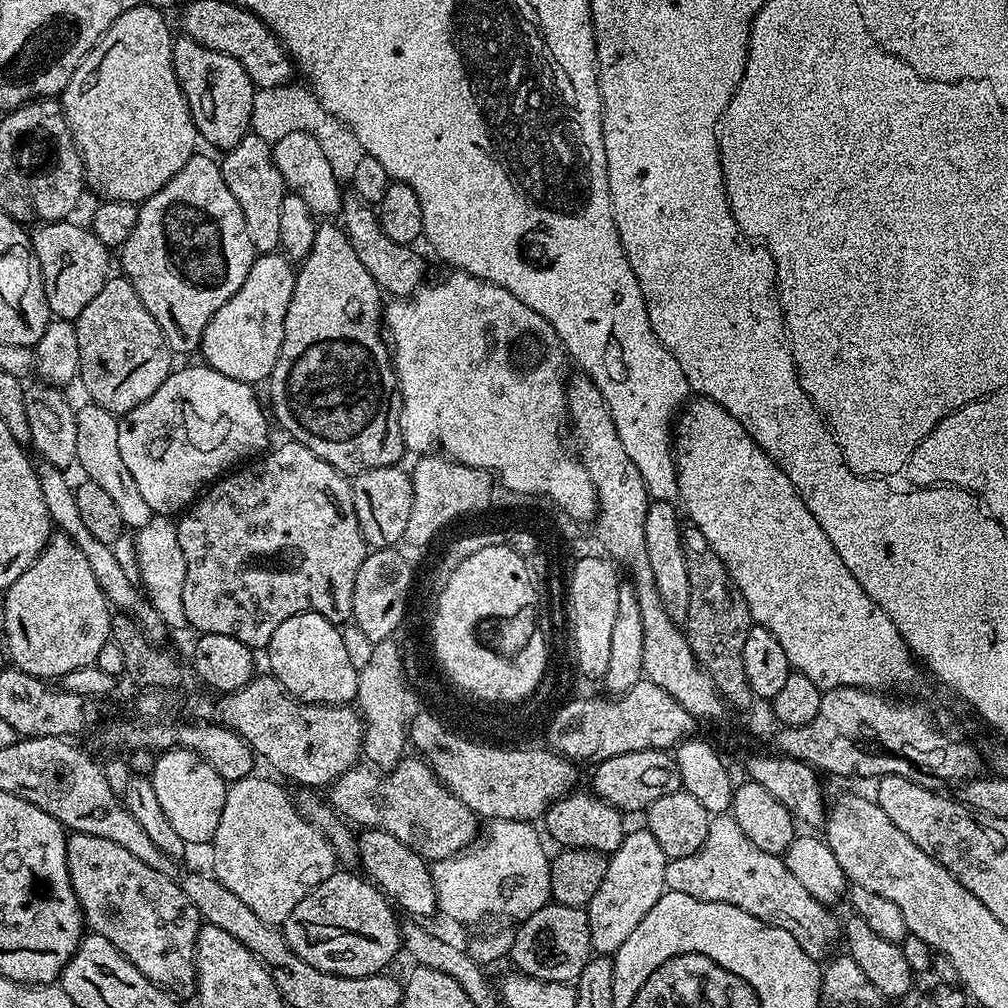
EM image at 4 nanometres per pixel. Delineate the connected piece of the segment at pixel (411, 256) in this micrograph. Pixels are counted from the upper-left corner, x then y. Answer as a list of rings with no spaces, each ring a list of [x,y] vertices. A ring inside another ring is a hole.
[[[348,194],[342,200],[342,227],[350,238],[350,246],[354,246],[354,254],[366,270],[370,270],[370,278],[378,285],[381,293],[392,298],[407,298],[425,283],[424,260],[415,251],[415,247],[394,242],[382,230],[380,220],[376,217],[373,205],[363,202],[357,195]]]

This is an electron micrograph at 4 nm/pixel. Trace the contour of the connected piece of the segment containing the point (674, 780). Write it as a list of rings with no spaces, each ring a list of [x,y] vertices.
[[[662,748],[650,750],[634,750],[630,754],[618,754],[614,758],[606,758],[595,765],[592,772],[591,791],[605,800],[610,806],[619,808],[621,813],[643,813],[662,794],[674,794],[681,791],[680,771],[676,765],[675,755]]]

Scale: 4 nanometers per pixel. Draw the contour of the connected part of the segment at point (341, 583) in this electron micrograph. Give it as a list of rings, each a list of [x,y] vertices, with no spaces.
[[[288,438],[285,441],[285,444],[278,445],[276,449],[273,447],[259,458],[221,476],[175,521],[178,546],[182,546],[182,554],[186,554],[186,582],[182,586],[182,606],[186,610],[188,628],[197,628],[197,633],[200,634],[230,634],[230,638],[238,638],[238,642],[253,650],[267,649],[274,630],[278,630],[278,626],[282,626],[286,618],[294,618],[303,612],[317,612],[334,625],[347,625],[352,619],[354,578],[358,578],[358,566],[362,566],[364,557],[370,551],[364,542],[364,535],[360,533],[358,514],[354,514],[354,498],[349,477],[334,470],[330,462],[322,462],[322,458],[314,454],[314,450],[302,446],[297,440]]]

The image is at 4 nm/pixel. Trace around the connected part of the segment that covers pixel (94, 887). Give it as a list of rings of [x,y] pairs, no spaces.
[[[74,832],[68,836],[68,873],[74,886],[80,908],[84,912],[84,923],[92,932],[102,934],[126,959],[146,978],[173,994],[181,994],[196,986],[196,939],[200,933],[200,911],[186,898],[186,894],[175,880],[150,870],[146,862],[138,862],[130,850],[110,842],[110,838],[94,838],[90,834]]]

